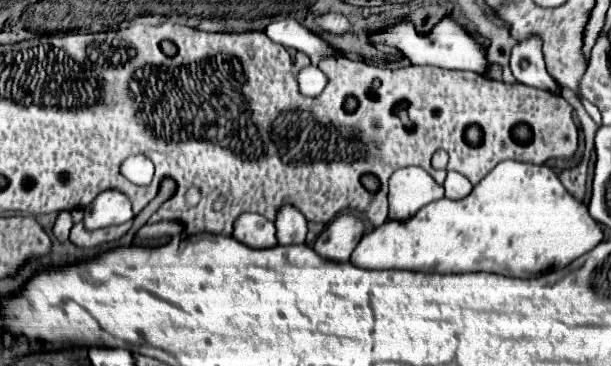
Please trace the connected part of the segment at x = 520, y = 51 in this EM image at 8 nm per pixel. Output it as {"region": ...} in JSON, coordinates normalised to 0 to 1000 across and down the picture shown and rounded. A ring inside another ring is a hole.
{"region":[[[877,93],[838,131],[833,178],[848,224],[910,254],[910,221],[894,191],[887,112]]]}

